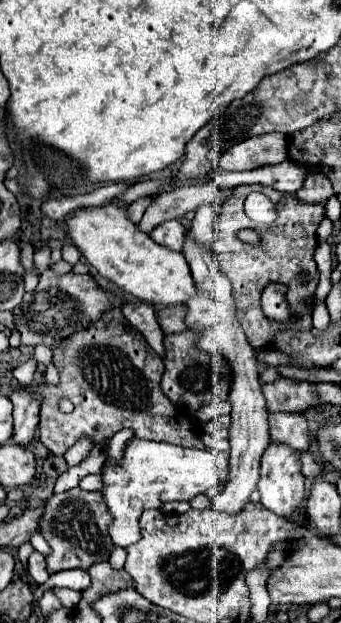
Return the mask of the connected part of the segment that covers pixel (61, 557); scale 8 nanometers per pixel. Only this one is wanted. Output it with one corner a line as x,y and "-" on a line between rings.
72,488
52,494
38,520
38,532
52,548
46,556
46,570
54,574
68,568
88,568
98,560
108,560
114,544
110,536
106,536
106,524
110,524
110,514
106,512
106,504
102,504
102,496
98,496
98,492

